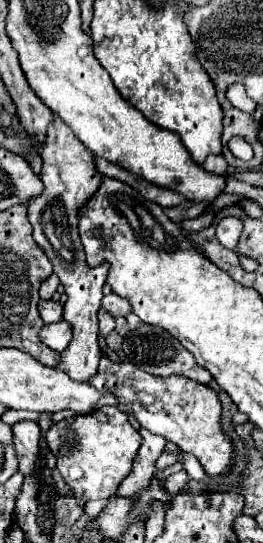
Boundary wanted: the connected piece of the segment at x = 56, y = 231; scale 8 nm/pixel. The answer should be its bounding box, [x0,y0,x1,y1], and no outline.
[28,115,108,381]

